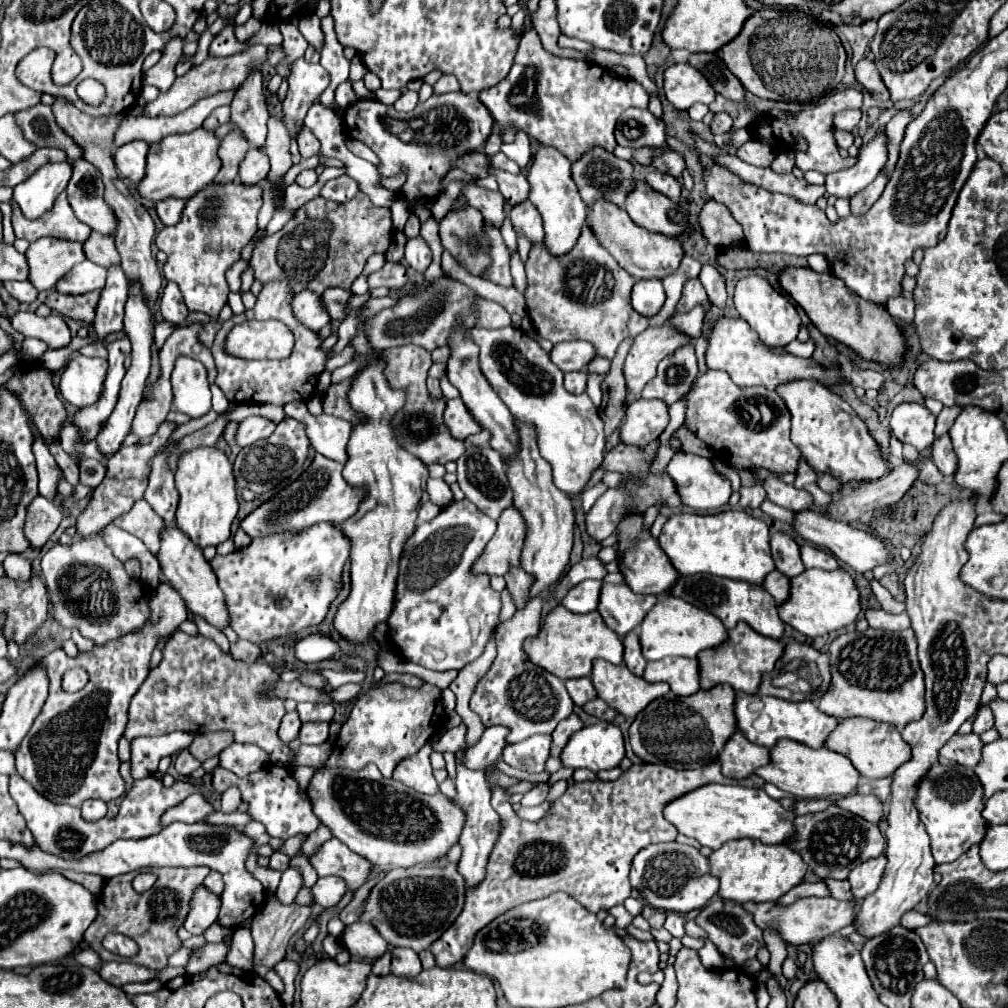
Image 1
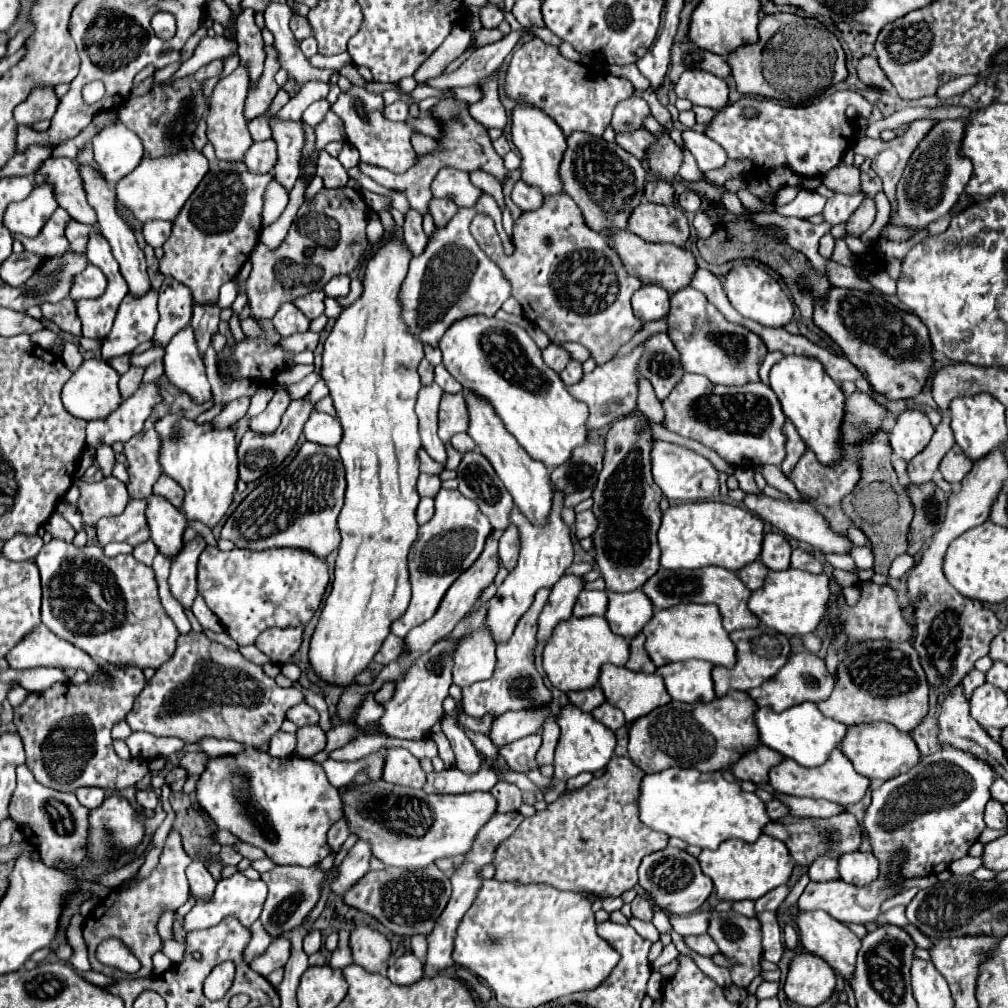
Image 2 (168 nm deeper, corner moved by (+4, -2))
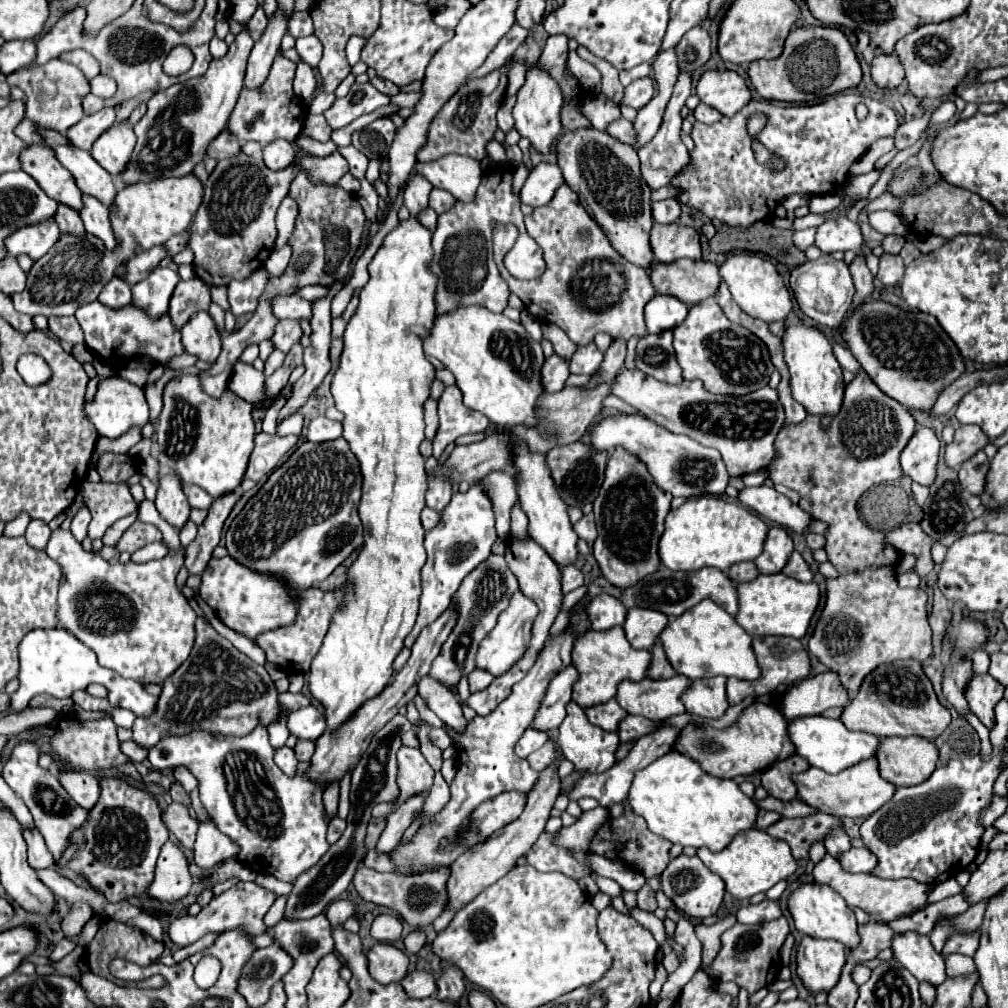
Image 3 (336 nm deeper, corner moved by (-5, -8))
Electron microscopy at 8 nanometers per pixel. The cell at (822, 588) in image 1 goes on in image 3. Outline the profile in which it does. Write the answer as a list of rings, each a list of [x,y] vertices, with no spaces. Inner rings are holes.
[[[760,574],[754,582],[738,584],[736,622],[752,636],[792,636],[802,638],[808,632],[812,616],[820,604],[820,586],[816,582],[798,582],[790,576]]]

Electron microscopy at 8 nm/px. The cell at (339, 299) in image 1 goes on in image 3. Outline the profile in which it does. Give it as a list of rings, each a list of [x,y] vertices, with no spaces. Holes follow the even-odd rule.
[[[280,296],[280,298],[274,298],[272,300],[272,312],[278,320],[284,320],[284,318],[292,318],[292,320],[312,320],[312,302],[300,298],[300,296]]]

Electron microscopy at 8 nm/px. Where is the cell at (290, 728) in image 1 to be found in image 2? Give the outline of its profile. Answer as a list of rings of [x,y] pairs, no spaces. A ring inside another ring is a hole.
[[[277,732],[273,734],[273,738],[269,740],[269,754],[271,756],[277,756],[277,758],[283,758],[283,756],[289,756],[293,754],[295,750],[295,734],[285,734],[285,732]]]

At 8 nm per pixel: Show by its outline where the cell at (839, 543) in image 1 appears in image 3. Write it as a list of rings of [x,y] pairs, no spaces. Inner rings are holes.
[[[758,486],[758,488],[744,488],[738,496],[738,500],[760,514],[762,518],[768,518],[770,522],[788,528],[796,534],[808,534],[812,516],[802,510],[798,504],[792,504],[786,496],[778,494],[774,488],[768,486]]]

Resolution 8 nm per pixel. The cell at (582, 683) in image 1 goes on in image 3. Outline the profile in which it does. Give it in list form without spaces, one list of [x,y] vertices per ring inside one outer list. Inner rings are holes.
[[[616,698],[608,700],[606,704],[598,704],[598,706],[592,706],[592,708],[586,708],[586,716],[592,724],[604,728],[604,730],[610,730],[610,732],[616,732],[618,728],[618,722],[626,716],[626,712],[618,706]]]

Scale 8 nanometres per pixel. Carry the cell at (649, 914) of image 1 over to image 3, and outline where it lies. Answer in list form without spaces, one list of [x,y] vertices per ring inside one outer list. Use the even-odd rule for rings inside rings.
[[[644,884],[642,890],[640,890],[636,896],[638,896],[638,908],[640,908],[640,910],[644,910],[644,912],[654,912],[654,910],[658,908],[656,896],[654,896],[654,892],[648,888],[648,884]]]

